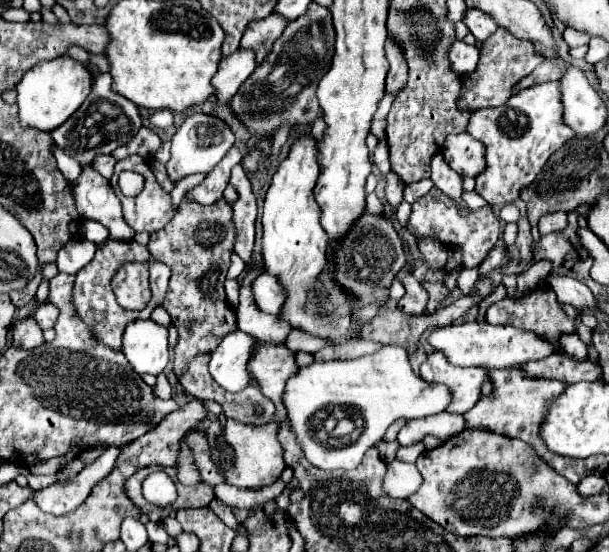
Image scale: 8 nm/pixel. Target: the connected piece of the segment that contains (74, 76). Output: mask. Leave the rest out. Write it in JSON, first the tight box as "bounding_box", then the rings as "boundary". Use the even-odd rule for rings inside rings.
{"bounding_box":[17,56,93,132],"boundary":[[[59,56],[53,60],[37,62],[17,84],[17,106],[21,124],[43,132],[61,126],[85,102],[91,92],[91,84],[93,70],[71,56]]]}

